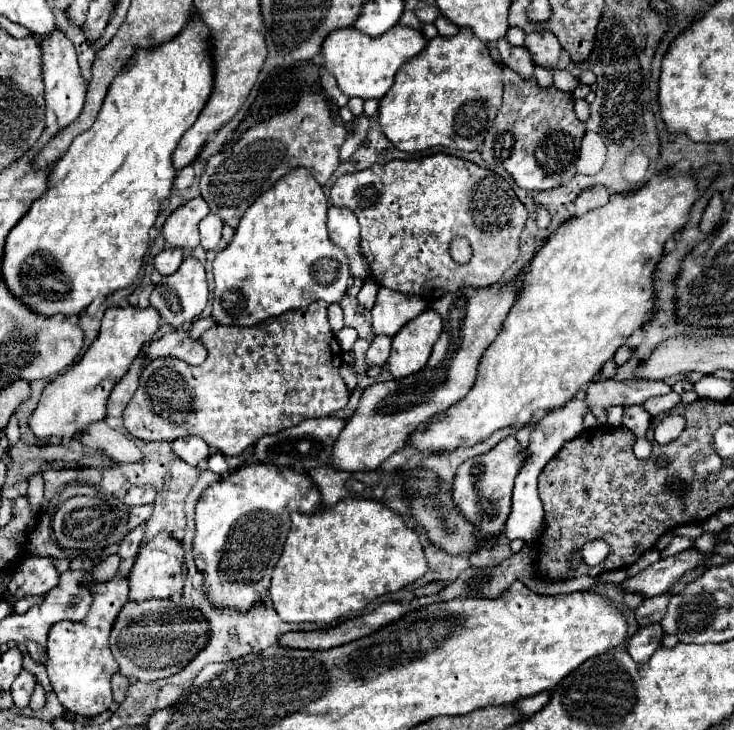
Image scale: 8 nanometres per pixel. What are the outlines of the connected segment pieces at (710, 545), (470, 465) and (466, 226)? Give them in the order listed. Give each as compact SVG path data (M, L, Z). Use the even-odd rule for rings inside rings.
M708 532L708 534L703 534L701 537L694 541L692 548L698 549L704 553L711 552L717 545L717 535L718 534L711 532Z
M507 437L499 441L489 453L467 459L457 471L453 483L453 501L463 511L463 515L475 525L477 533L485 537L485 541L497 537L505 527L505 521L511 513L511 493L515 477L519 475L525 459L527 459L527 449L519 445L515 437Z
M443 153L419 161L389 161L341 175L331 187L331 203L355 213L361 225L361 253L371 267L371 279L381 287L419 295L427 301L435 301L459 289L459 285L487 287L497 283L519 257L519 237L529 217L525 205L501 175ZM455 237L467 237L473 247L473 259L465 265L455 263L449 255L449 243Z

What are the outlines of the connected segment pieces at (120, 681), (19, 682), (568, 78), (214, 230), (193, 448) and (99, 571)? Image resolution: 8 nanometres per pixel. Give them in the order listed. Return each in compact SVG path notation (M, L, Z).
M115 673L115 677L113 677L111 683L113 683L113 697L115 697L117 703L121 703L125 699L125 693L127 693L127 687L129 687L131 681L125 675Z
M21 671L19 677L13 681L11 685L11 695L13 695L13 703L17 709L23 709L29 705L29 699L33 695L33 689L37 685L35 675L31 675L29 671Z
M553 71L553 77L555 77L555 87L565 93L571 93L579 85L579 79L569 71Z
M209 213L207 217L201 219L201 223L199 223L201 245L203 245L207 251L213 249L213 247L219 243L219 239L221 239L221 229L223 229L223 221L221 221L219 215Z
M199 437L177 439L177 441L171 443L171 447L173 447L173 451L175 451L175 455L179 459L183 459L185 463L189 463L193 467L199 467L211 455L211 447L203 439L199 439Z
M111 555L111 557L107 557L105 561L101 561L93 571L91 571L91 577L95 579L95 581L109 581L115 573L117 573L117 569L119 569L119 555Z

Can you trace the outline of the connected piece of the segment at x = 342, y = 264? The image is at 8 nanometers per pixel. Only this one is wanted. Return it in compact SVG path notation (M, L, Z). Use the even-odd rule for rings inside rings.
M295 169L247 209L231 243L213 261L217 325L253 327L313 301L339 303L349 287L351 271L343 249L327 233L329 201L307 169Z

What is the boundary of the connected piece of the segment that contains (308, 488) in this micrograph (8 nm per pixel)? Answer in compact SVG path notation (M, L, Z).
M247 463L221 477L219 483L213 483L207 491L203 491L197 503L197 531L193 541L193 557L197 569L205 573L205 593L213 603L233 605L239 611L245 611L261 601L263 589L269 589L273 567L281 555L285 537L289 533L289 515L291 511L311 513L321 505L321 493L313 479L307 473L299 473L291 467L277 467L267 463Z

